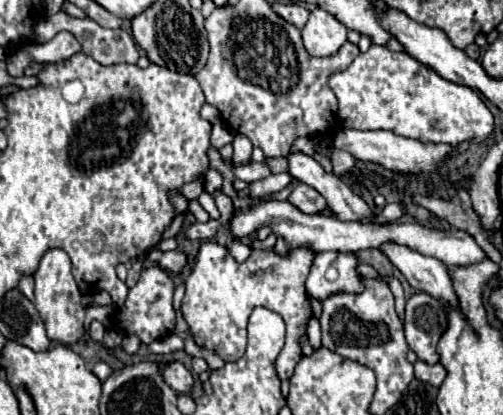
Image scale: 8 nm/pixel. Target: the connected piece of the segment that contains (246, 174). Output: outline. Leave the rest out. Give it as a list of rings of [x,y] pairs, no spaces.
[[[263,160],[263,162],[247,162],[247,164],[241,164],[235,168],[235,176],[245,180],[245,182],[255,182],[255,180],[263,180],[271,174],[269,170],[269,164]]]

